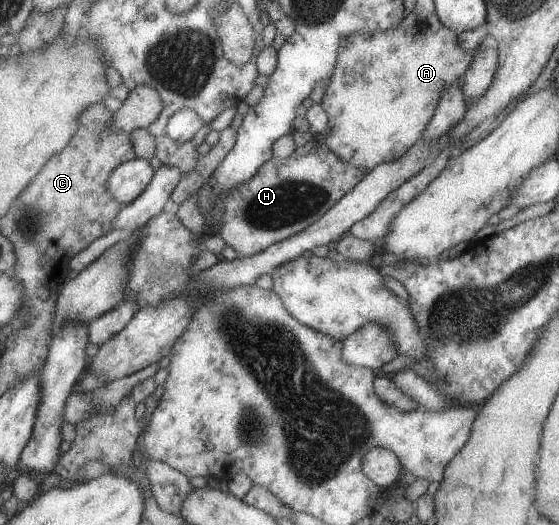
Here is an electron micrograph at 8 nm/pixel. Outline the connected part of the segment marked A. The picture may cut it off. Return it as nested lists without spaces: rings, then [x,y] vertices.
[[[422,23],[413,28],[396,27],[373,33],[352,32],[342,38],[336,52],[334,70],[324,85],[320,103],[327,116],[326,128],[321,136],[336,158],[365,172],[380,163],[400,158],[421,138],[434,114],[442,90],[466,72],[475,54],[475,51],[461,49],[457,33],[453,30],[441,25],[436,32],[432,32],[425,29]]]

